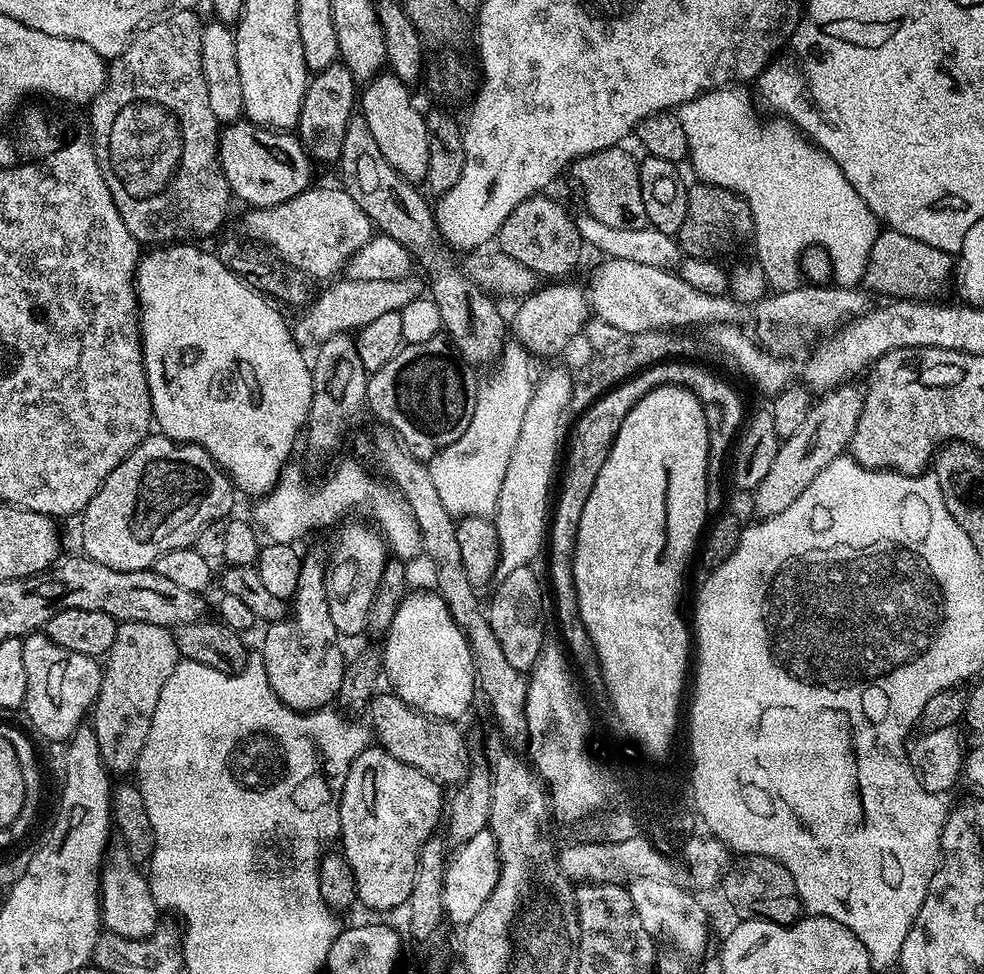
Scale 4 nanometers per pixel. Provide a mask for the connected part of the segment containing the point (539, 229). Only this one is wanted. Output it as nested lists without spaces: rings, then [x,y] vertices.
[[[537,194],[518,205],[510,218],[502,222],[495,243],[504,255],[514,258],[514,262],[522,262],[522,266],[540,278],[567,277],[564,276],[567,272],[575,270],[582,249],[580,235],[570,216],[568,220],[567,210],[558,201],[551,200],[548,194]]]

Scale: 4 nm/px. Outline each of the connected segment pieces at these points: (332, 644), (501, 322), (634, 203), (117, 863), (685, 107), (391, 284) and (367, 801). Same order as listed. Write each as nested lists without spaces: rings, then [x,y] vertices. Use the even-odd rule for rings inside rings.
[[[305,555],[300,561],[298,590],[292,595],[290,601],[291,611],[285,615],[284,619],[269,623],[265,627],[268,629],[264,632],[262,659],[266,678],[281,702],[296,712],[314,712],[317,708],[329,707],[339,693],[339,686],[346,679],[346,659],[342,650],[339,649],[338,633],[334,622],[330,622],[330,610],[326,602],[325,567],[323,559],[315,560],[314,557]]]
[[[353,115],[352,121],[346,126],[339,168],[339,183],[344,192],[350,194],[358,206],[362,206],[373,225],[383,235],[401,244],[412,255],[413,261],[418,262],[419,267],[421,264],[428,268],[432,278],[430,299],[438,306],[443,331],[460,359],[468,366],[491,365],[506,347],[506,316],[500,313],[499,306],[495,304],[497,301],[479,284],[475,284],[463,267],[456,265],[457,253],[442,238],[430,200],[428,204],[427,198],[416,189],[419,187],[413,181],[402,178],[402,174],[398,174],[398,170],[386,162],[363,115]]]
[[[624,146],[583,156],[571,165],[570,172],[576,175],[580,183],[580,192],[584,195],[583,207],[591,216],[598,218],[598,222],[614,226],[614,230],[642,230],[649,227],[646,205],[642,202],[640,165],[637,157],[632,157]]]
[[[116,846],[105,855],[100,870],[100,918],[103,927],[113,936],[127,940],[145,940],[155,934],[161,909],[154,902],[148,889],[148,878],[138,869],[137,861],[131,860],[123,846]]]
[[[740,86],[715,88],[680,105],[678,115],[682,130],[686,130],[688,160],[696,171],[695,179],[736,192],[749,204],[756,240],[754,260],[775,291],[800,287],[802,280],[796,275],[800,255],[809,251],[811,244],[821,244],[828,251],[830,276],[837,285],[856,288],[864,279],[870,250],[880,237],[880,221],[862,194],[846,182],[846,174],[796,125],[776,122],[780,124],[763,128],[744,91]]]
[[[413,278],[402,280],[343,279],[329,283],[325,287],[329,288],[320,297],[317,295],[297,315],[301,315],[297,318],[296,324],[294,320],[294,335],[297,344],[301,346],[325,344],[331,336],[337,336],[339,332],[351,333],[353,330],[359,330],[370,322],[374,322],[374,318],[382,318],[382,314],[401,312],[406,305],[414,302],[421,295],[420,284],[418,281],[412,280]]]
[[[369,746],[365,748],[364,752],[356,761],[353,762],[348,777],[344,783],[344,789],[340,795],[340,831],[338,833],[339,839],[344,839],[342,851],[344,857],[350,862],[350,870],[354,870],[354,882],[356,883],[356,898],[362,905],[365,904],[368,908],[373,908],[376,912],[388,912],[391,908],[403,909],[407,905],[410,898],[410,890],[414,886],[414,874],[418,866],[418,854],[422,850],[424,843],[433,836],[437,831],[436,827],[441,827],[442,813],[446,808],[446,796],[443,796],[441,785],[435,780],[431,780],[426,774],[422,774],[422,770],[418,770],[414,766],[410,766],[406,762],[398,762],[398,758],[394,758],[389,752],[385,752],[379,746]]]

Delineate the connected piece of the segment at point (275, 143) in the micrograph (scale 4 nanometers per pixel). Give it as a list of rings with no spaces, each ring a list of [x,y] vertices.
[[[241,118],[221,131],[220,165],[222,174],[226,174],[229,193],[248,208],[273,208],[308,191],[313,183],[313,161],[295,135],[264,128],[247,118]]]

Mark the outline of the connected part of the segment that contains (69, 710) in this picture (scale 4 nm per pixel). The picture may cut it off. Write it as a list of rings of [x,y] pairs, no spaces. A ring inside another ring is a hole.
[[[43,631],[32,632],[23,637],[23,641],[22,658],[26,665],[23,711],[28,711],[28,720],[38,735],[67,742],[85,723],[100,695],[101,661],[95,656],[77,654],[74,650],[66,650],[66,646],[58,646],[58,642],[52,642]]]

